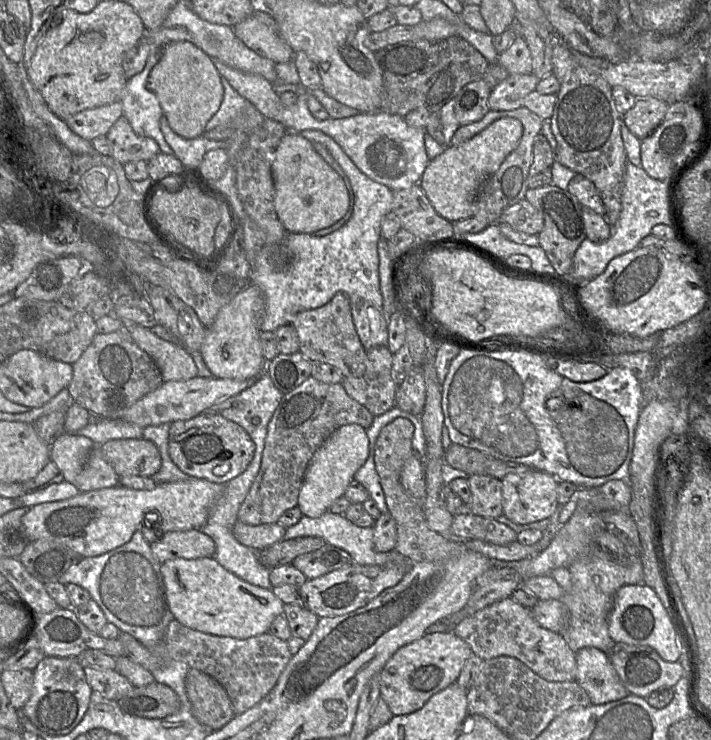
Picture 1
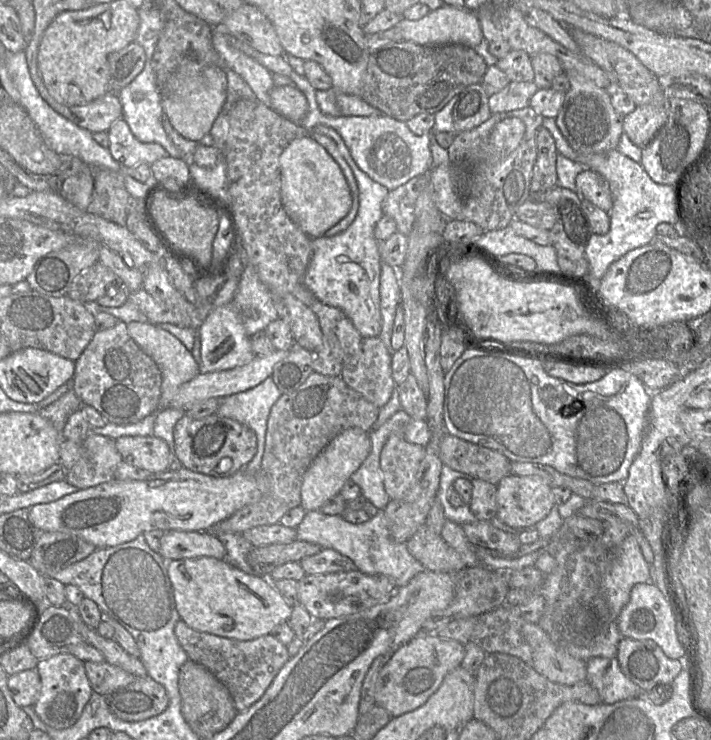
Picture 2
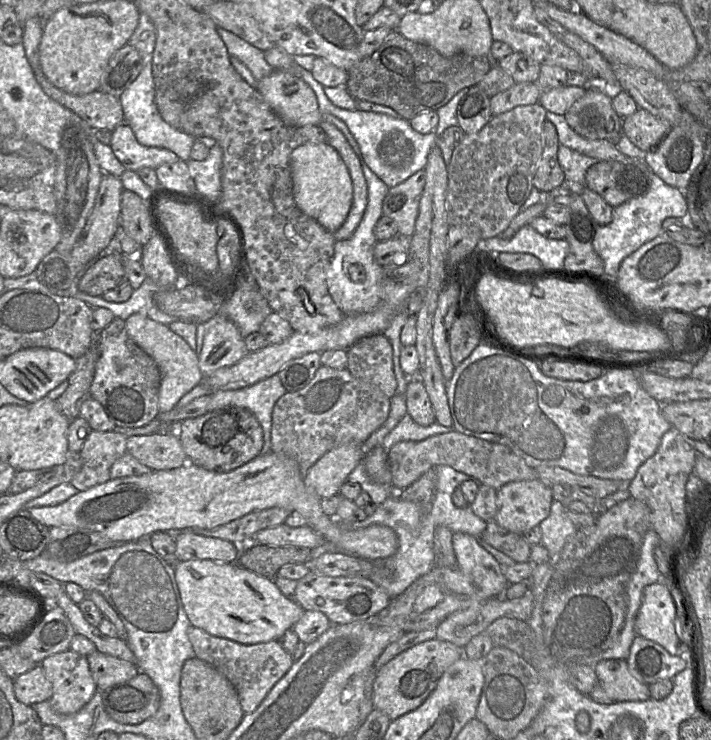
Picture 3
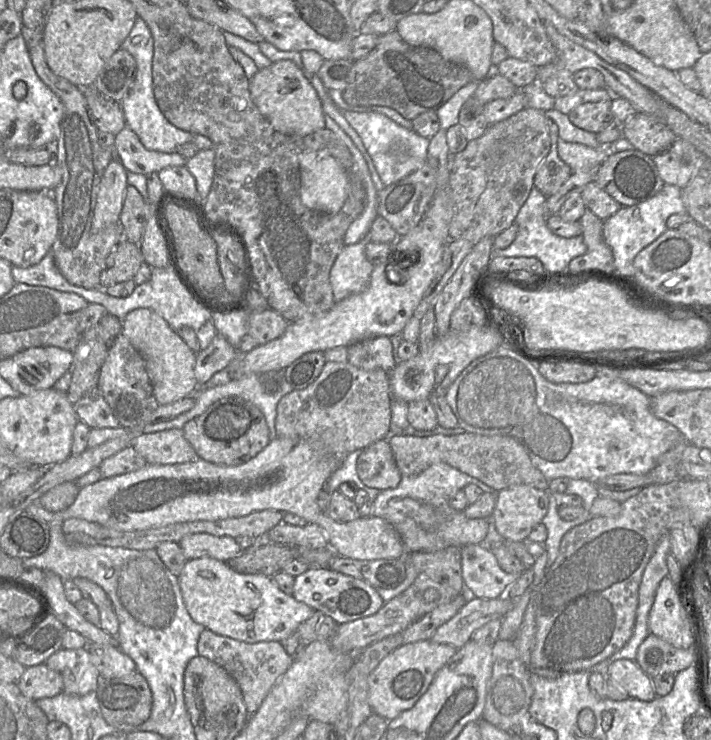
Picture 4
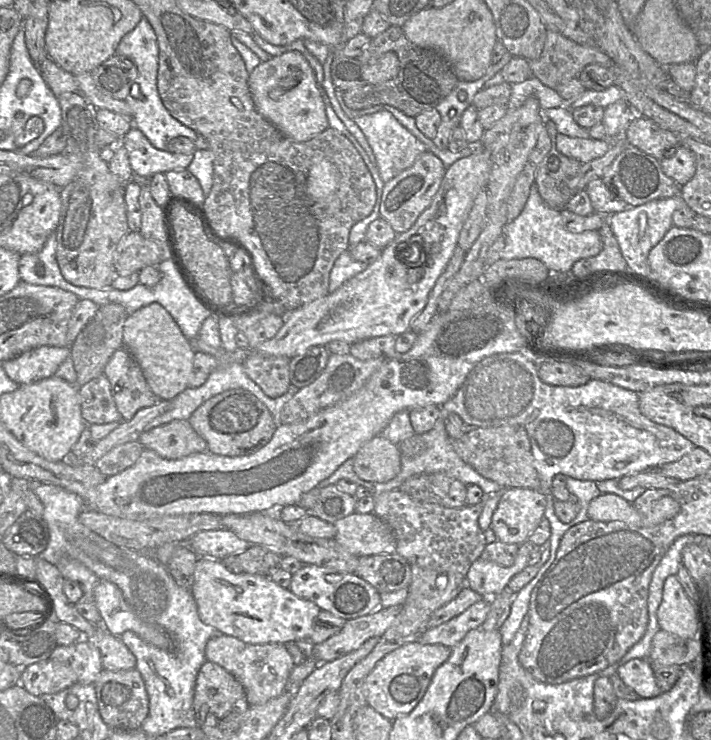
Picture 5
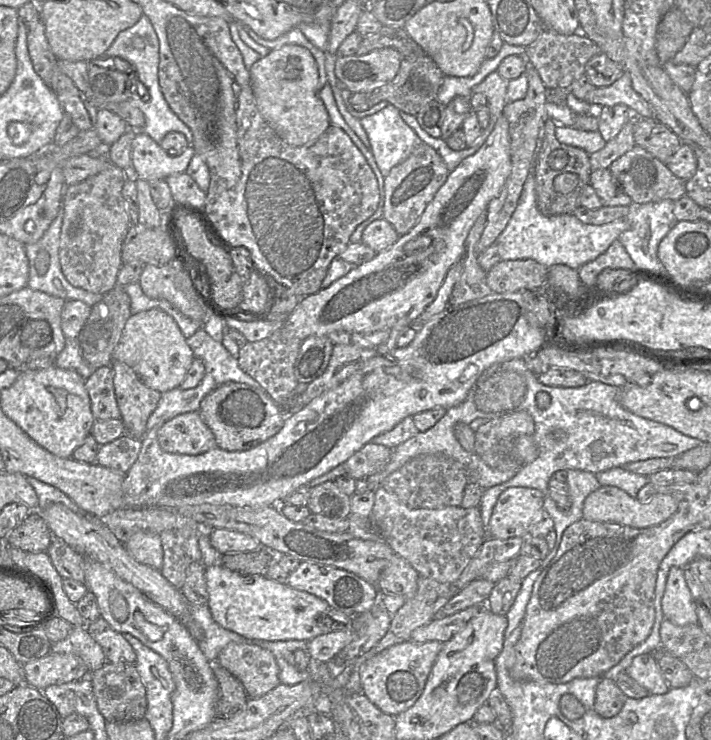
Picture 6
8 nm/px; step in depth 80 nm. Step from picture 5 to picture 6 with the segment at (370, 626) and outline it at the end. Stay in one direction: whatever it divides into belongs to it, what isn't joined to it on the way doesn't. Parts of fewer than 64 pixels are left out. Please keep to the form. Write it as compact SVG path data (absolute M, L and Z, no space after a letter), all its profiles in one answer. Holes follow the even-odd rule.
M353 623L351 628L347 630L322 634L309 640L306 651L311 656L312 659L321 662L328 662L332 660L334 657L336 657L336 655L352 640L353 640Z

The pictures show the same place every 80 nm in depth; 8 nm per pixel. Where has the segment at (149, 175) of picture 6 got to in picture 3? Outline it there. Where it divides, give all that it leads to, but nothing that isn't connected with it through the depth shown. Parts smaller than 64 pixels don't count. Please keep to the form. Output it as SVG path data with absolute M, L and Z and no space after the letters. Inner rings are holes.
M124 122L112 131L109 146L124 168L134 172L141 168L155 170L162 164L180 160L176 154L165 148L141 145Z

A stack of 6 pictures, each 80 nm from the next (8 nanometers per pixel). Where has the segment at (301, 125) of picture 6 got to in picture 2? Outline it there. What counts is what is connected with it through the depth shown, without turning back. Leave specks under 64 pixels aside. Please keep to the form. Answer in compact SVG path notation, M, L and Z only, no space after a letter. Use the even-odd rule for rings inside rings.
M274 86L270 92L270 101L272 109L295 123L302 121L308 112L306 96L294 86Z

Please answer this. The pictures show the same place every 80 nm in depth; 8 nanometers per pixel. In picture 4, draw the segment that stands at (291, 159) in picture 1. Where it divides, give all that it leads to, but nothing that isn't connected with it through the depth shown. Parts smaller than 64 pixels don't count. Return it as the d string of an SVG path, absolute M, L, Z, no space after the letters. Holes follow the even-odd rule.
M326 151L299 156L299 197L308 209L335 214L348 195L348 177L337 160Z

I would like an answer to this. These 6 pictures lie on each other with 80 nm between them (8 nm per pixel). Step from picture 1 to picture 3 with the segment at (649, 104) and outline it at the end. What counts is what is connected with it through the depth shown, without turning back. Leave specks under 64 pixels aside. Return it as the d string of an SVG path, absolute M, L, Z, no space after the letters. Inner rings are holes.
M641 108L622 121L622 134L645 152L654 150L664 140L670 128L666 120Z

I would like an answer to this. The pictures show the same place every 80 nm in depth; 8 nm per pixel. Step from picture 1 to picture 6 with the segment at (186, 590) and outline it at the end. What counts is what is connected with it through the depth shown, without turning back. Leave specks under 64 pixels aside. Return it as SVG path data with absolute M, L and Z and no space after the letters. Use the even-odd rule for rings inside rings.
M220 564L208 566L204 571L208 591L208 607L213 620L221 627L230 630L248 640L284 641L305 640L309 641L324 634L317 624L317 617L330 610L326 601L308 592L300 591L282 584L263 575L242 575Z

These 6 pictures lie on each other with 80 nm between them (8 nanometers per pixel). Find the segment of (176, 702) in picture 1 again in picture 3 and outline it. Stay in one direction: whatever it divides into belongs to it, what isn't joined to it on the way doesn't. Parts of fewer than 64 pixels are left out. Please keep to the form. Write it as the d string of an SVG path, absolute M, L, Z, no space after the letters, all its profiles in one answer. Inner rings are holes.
M141 671L126 682L98 691L106 713L121 724L139 724L153 716L160 705L158 687Z

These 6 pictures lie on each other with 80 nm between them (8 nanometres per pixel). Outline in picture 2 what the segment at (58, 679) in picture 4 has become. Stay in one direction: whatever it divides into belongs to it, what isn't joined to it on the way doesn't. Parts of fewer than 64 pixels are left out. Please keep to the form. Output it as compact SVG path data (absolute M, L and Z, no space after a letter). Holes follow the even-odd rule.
M37 667L9 675L7 684L14 702L22 708L34 705L39 697L41 680Z

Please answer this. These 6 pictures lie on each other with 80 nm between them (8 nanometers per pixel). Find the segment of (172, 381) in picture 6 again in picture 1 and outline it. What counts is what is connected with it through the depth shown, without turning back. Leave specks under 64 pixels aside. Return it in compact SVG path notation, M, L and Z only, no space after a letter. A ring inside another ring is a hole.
M130 326L130 333L137 345L158 366L164 382L189 380L197 376L197 367L190 352L181 344L164 340L150 328Z

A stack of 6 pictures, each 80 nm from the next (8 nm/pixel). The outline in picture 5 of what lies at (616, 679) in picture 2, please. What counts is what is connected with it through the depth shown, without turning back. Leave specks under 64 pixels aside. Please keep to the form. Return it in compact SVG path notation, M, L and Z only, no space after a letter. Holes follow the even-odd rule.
M633 658L621 665L617 674L625 684L633 688L640 698L654 698L662 693L648 658Z

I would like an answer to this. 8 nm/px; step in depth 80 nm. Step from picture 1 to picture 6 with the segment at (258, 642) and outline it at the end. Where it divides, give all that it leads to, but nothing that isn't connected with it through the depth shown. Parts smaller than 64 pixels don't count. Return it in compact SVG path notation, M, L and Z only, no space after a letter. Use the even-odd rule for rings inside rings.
M229 643L219 653L214 665L219 665L237 678L249 698L261 697L280 684L279 669L274 655L255 644Z

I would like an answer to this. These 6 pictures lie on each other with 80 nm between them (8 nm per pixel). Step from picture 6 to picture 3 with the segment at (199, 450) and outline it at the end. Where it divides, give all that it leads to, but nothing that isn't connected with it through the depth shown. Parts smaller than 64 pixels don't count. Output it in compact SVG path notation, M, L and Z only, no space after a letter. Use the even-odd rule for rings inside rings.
M169 432L129 436L126 452L151 471L170 470L188 462L179 437Z

